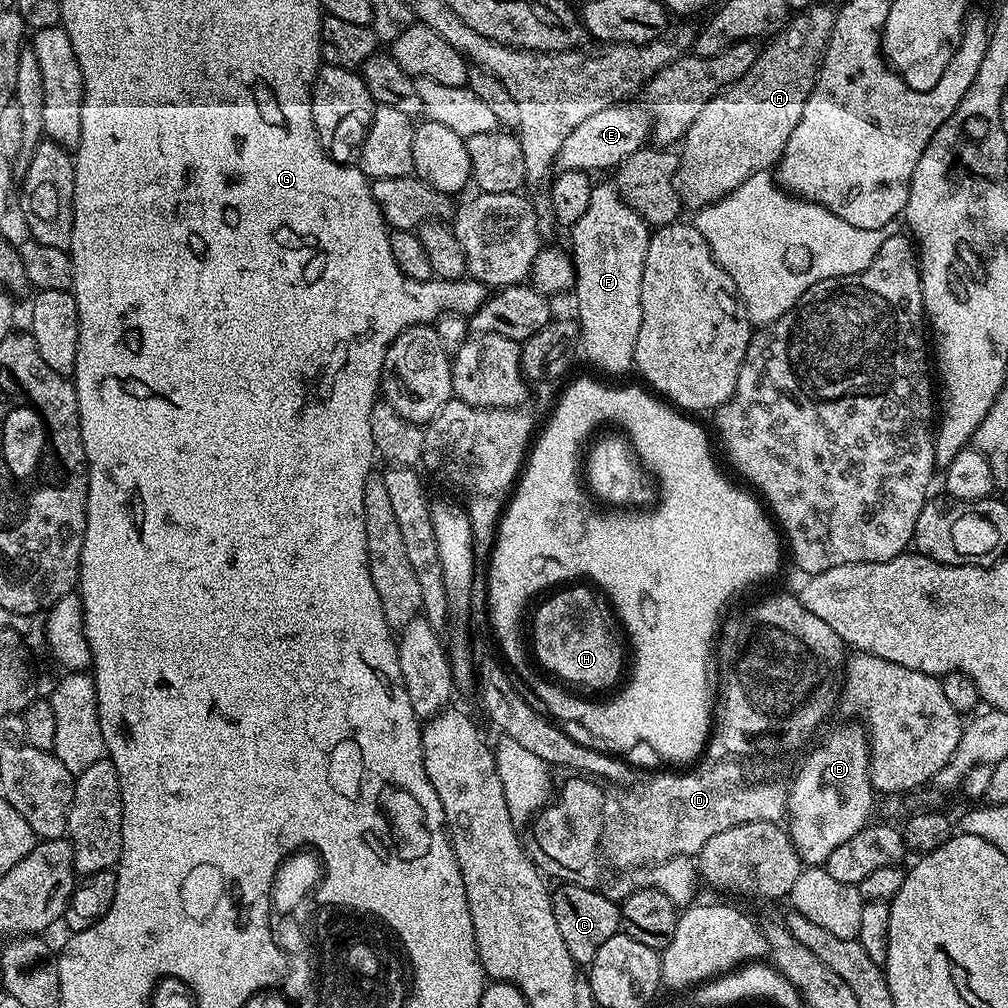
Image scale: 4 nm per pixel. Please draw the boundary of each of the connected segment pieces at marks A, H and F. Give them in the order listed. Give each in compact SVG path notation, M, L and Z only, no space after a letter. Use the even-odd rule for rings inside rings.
M814 2L806 10L793 15L784 27L765 43L769 44L760 48L759 58L744 77L710 98L706 106L702 106L698 118L690 122L690 130L684 134L684 152L679 153L678 187L680 203L685 209L699 210L713 204L715 200L722 199L738 186L742 186L746 178L759 172L767 172L773 166L779 165L780 157L786 150L786 142L790 142L790 134L794 134L794 126L798 126L798 118L802 118L802 109L814 90L814 82L820 73L820 63L824 60L824 51L830 42L835 21L834 8L820 2Z
M572 584L562 589L559 589L558 592L552 595L548 600L544 601L534 614L534 620L532 622L532 640L530 636L530 642L534 644L534 652L536 654L537 660L550 672L549 675L552 675L555 679L562 681L563 683L572 685L578 684L580 686L588 686L590 688L608 688L615 684L616 680L619 678L622 668L626 666L626 648L622 646L622 642L618 636L620 635L620 630L618 627L617 619L615 618L613 609L611 605L608 604L607 599L602 597L593 587L589 585L578 586L579 584Z
M597 183L586 214L570 230L570 255L576 270L576 312L579 343L596 368L620 376L634 368L634 346L642 326L642 270L650 239L650 225L620 199L615 183ZM580 315L580 316L579 316Z

